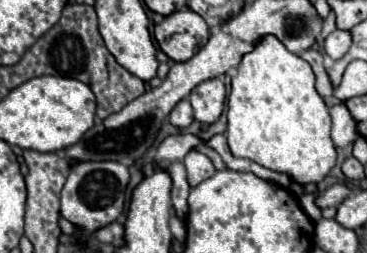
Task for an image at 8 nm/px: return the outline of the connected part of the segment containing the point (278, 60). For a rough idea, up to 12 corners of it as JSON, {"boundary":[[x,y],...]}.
{"boundary":[[263,35],[231,79],[231,153],[303,185],[337,161],[311,65]]}

